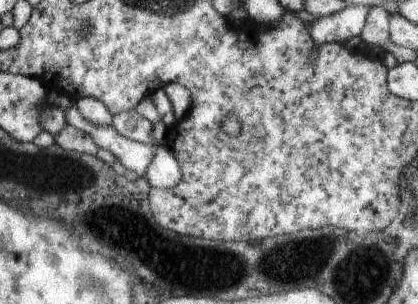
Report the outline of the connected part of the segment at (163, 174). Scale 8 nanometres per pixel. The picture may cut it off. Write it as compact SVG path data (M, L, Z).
M157 145L146 169L146 180L150 188L174 187L180 181L182 173L174 152L165 145Z

